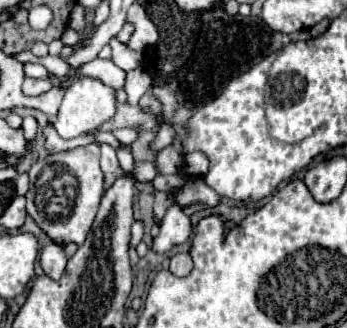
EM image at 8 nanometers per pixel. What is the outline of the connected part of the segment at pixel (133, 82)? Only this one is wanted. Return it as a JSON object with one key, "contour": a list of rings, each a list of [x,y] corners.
{"contour":[[[139,66],[131,72],[127,72],[127,82],[125,82],[125,92],[127,92],[127,102],[129,106],[135,106],[139,98],[151,90],[151,76]]]}

